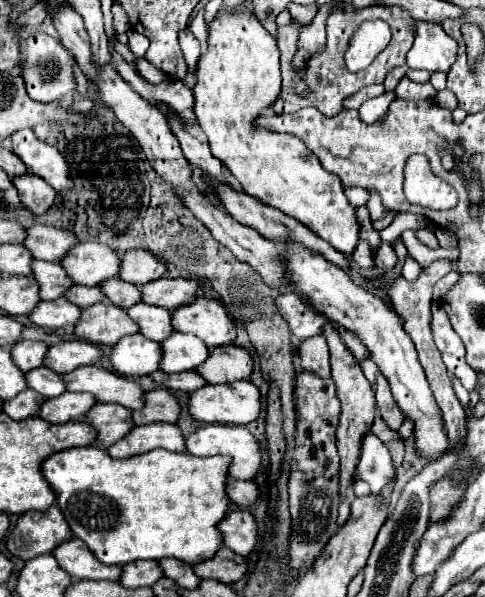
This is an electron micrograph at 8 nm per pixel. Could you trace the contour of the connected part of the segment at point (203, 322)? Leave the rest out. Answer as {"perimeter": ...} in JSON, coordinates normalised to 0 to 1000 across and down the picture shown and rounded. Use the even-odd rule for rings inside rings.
{"perimeter":[[[406,497],[390,511],[357,521],[357,548],[419,568],[431,581],[480,575],[489,564],[485,541],[452,501]]]}

